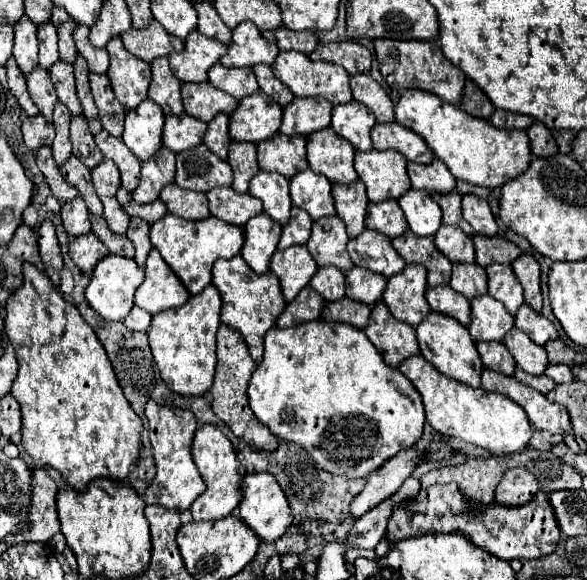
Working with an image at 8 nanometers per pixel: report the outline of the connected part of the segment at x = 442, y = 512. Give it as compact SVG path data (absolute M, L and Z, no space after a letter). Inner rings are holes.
M432 485L422 489L414 501L408 501L394 509L388 521L388 539L392 543L424 533L464 533L474 545L490 551L492 555L510 561L510 559L538 559L550 555L562 533L558 531L558 521L554 521L554 507L546 493L538 491L536 497L522 507L502 507L498 503L478 503L474 499L462 497L458 485ZM480 507L480 511L476 511Z

